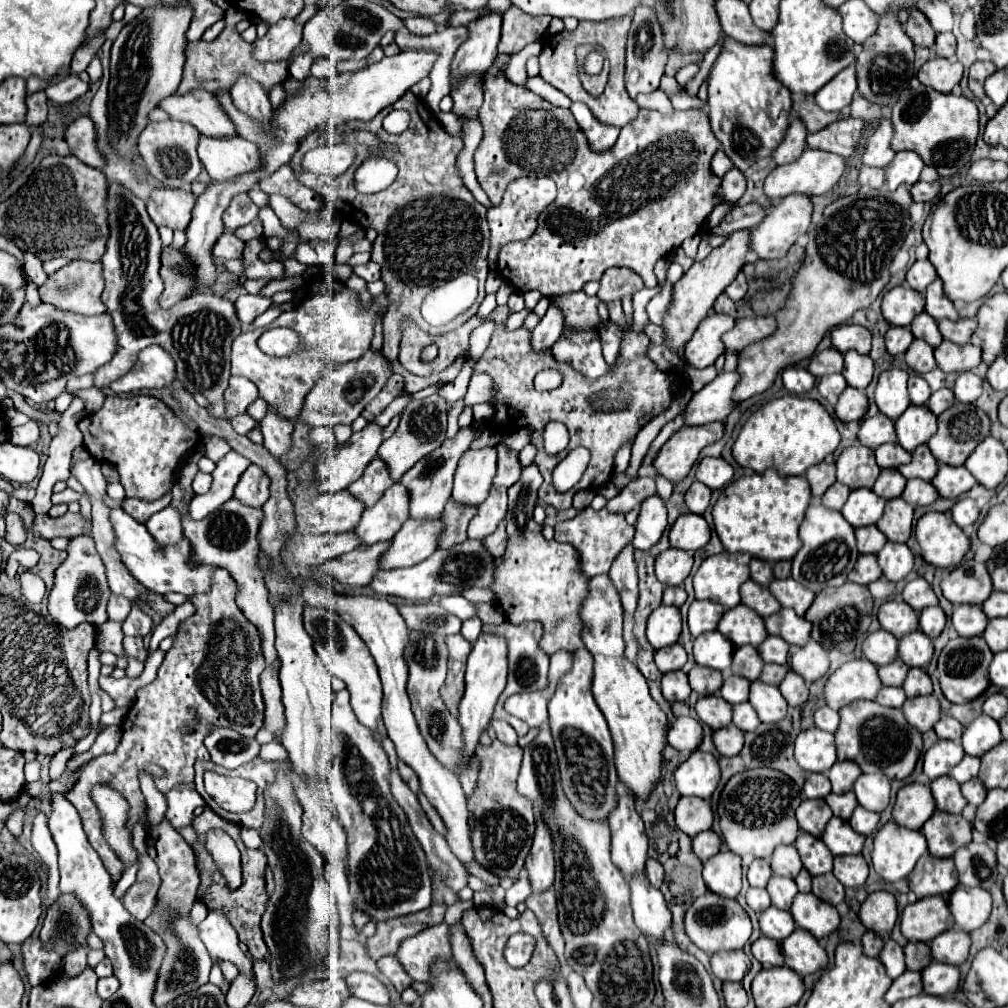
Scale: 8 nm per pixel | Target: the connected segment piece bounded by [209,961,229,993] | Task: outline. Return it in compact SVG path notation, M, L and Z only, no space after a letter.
M215 961L215 963L213 963L209 983L213 983L213 985L221 987L221 989L223 989L223 993L229 989L229 983L225 983L225 979L223 979L223 973L221 973L221 965L219 965L219 961Z

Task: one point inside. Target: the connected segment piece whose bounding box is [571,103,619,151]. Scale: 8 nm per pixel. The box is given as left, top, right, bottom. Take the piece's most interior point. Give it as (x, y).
(601, 137)

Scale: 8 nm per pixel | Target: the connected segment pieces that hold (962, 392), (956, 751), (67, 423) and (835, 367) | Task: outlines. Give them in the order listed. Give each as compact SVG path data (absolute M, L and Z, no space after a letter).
M971 371L961 373L955 381L955 387L953 387L955 399L963 401L963 403L977 401L977 397L981 395L981 385L983 385L983 379L979 375L975 375Z
M937 741L931 749L923 755L923 773L929 779L937 779L941 775L949 775L953 765L957 765L963 759L965 751L961 749L961 743L957 741Z
M73 399L69 409L61 414L61 419L58 422L59 433L51 441L49 457L43 465L43 475L37 485L37 495L31 501L31 507L35 509L37 515L47 515L49 509L53 507L51 489L57 481L69 479L72 452L75 448L83 445L83 435L77 429L77 421L73 417L79 411L83 411L83 401Z
M829 347L829 349L821 351L821 353L815 353L811 357L807 369L815 377L823 377L823 375L829 375L829 373L841 373L843 355L835 347Z

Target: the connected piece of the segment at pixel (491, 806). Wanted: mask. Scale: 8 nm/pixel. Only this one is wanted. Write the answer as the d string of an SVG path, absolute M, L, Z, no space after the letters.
M495 739L491 747L479 745L477 755L481 757L483 767L479 771L473 795L467 799L469 823L473 827L473 857L495 877L515 881L521 877L525 857L531 851L535 835L533 807L529 805L529 801L525 801L525 797L515 791L515 779L519 773L523 751L517 745L511 747Z

